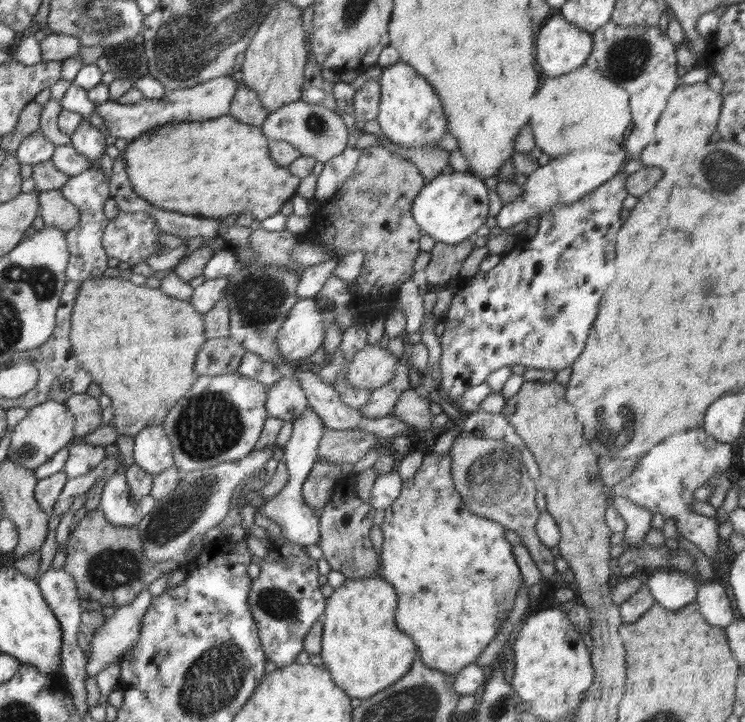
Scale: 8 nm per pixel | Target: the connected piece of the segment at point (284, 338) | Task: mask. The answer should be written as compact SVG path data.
M312 297L298 299L278 329L275 341L286 361L298 361L320 354L325 337L321 304Z

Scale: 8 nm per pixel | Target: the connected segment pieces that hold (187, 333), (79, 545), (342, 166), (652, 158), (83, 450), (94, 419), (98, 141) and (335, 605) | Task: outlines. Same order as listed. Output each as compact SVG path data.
M96 277L81 281L72 312L69 339L71 352L80 366L102 387L114 409L112 424L118 436L136 437L143 429L160 426L169 410L194 386L196 355L207 341L203 314L189 301L168 296L158 289L136 285L122 277Z
M98 507L79 516L78 526L69 534L67 556L61 569L75 579L80 600L96 600L101 605L121 607L130 604L154 580L175 570L179 564L179 559L149 561L143 553L138 531L134 527L111 523Z
M355 147L352 150L348 148L340 156L331 158L324 164L321 174L317 177L315 198L318 201L326 203L338 192L356 168L360 153Z
M707 82L676 87L656 123L652 142L638 156L643 166L672 170L682 166L688 156L698 154L698 150L710 142L710 136L717 130L722 105L723 97L714 93Z
M84 441L70 443L67 449L69 455L63 471L69 479L92 472L101 464L107 454L104 447L86 444Z
M88 394L73 395L66 403L70 414L77 418L76 434L78 437L86 437L100 428L100 416L102 408L98 406L96 398L90 398Z
M84 117L80 121L76 132L69 136L69 143L79 154L86 156L86 160L90 162L91 168L89 169L97 169L100 167L99 159L104 156L104 149L106 148L104 132L104 130L98 130L94 127L90 123L89 118Z
M375 575L357 579L346 579L341 586L335 588L327 598L324 614L321 616L323 636L321 642L321 657L323 666L331 674L332 680L340 686L349 697L366 699L378 694L381 690L400 680L412 666L416 656L416 644L410 636L402 634L396 623L397 594L394 587L386 580Z

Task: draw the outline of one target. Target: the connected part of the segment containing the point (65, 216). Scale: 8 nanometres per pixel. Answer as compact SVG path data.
M60 189L39 191L40 216L46 227L72 230L80 222L80 211L76 205L64 198Z

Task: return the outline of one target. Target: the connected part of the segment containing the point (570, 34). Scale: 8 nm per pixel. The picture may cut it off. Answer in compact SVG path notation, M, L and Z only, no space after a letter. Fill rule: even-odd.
M561 14L550 16L536 29L536 62L542 72L550 78L562 76L585 65L593 49L593 38L588 31L578 28L575 24L562 18Z

